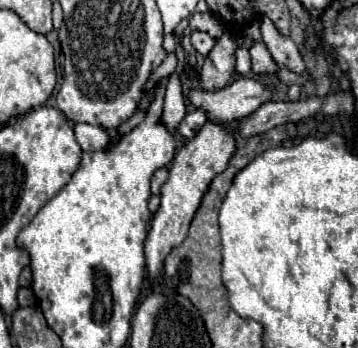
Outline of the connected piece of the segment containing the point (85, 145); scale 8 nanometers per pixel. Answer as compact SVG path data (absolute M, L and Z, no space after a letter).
M76 123L74 125L74 139L82 147L82 151L98 151L104 149L110 141L108 133L100 127L88 125L88 123Z

